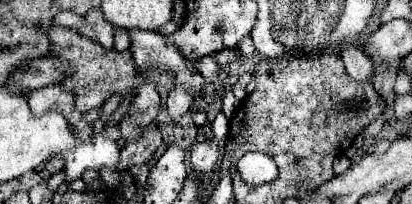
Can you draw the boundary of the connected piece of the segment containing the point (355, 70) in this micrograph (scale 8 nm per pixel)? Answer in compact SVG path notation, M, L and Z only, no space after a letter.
M346 44L342 48L342 60L346 66L346 72L354 78L354 80L370 80L374 74L374 64L370 60L370 56L366 56L366 52L362 52L360 46L352 46Z

